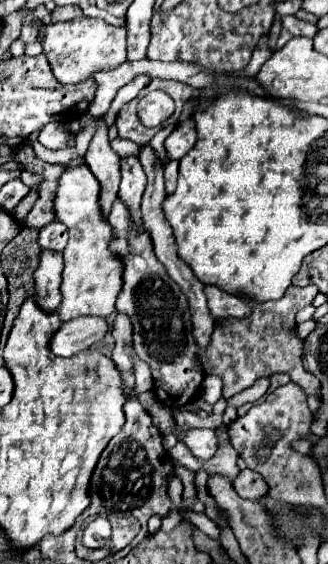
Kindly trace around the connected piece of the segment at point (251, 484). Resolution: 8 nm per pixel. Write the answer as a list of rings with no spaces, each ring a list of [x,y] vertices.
[[[243,469],[232,481],[233,488],[243,499],[261,499],[265,497],[267,489],[265,489],[265,481],[261,481],[261,475],[251,471],[251,469]]]

